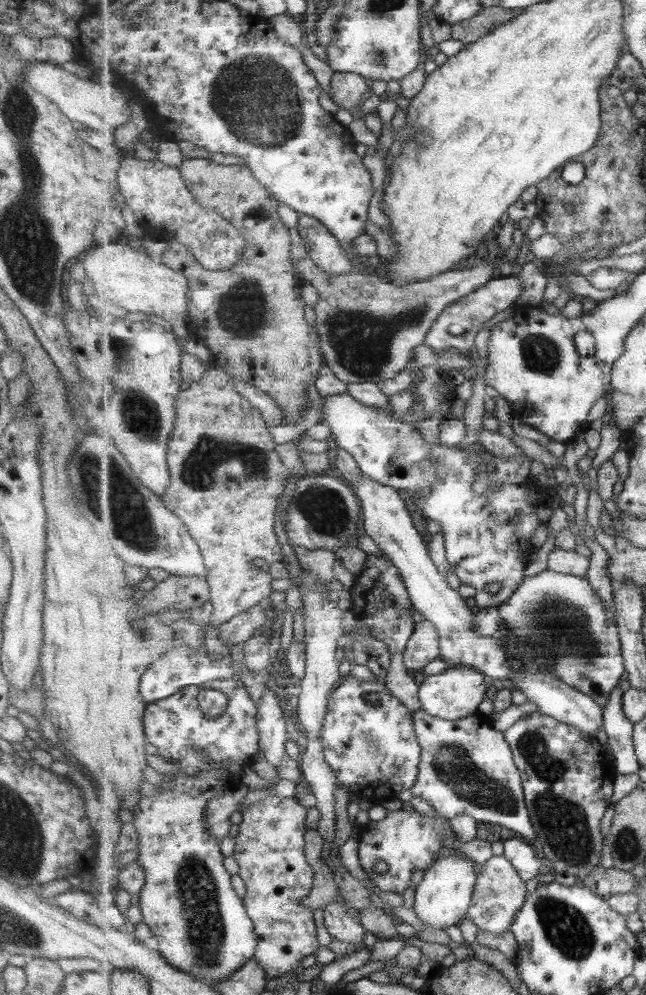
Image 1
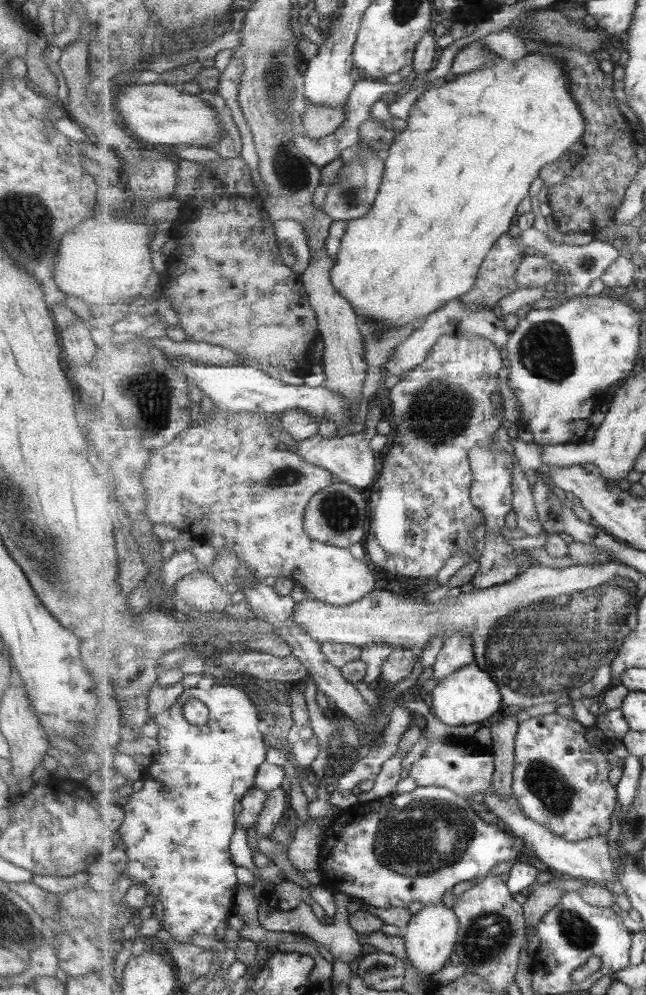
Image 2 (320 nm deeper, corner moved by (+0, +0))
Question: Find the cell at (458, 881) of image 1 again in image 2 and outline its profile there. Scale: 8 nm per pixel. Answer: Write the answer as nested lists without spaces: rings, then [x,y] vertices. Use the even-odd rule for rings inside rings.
[[[442,902],[428,904],[412,916],[402,935],[406,942],[407,956],[410,963],[418,970],[420,976],[443,970],[454,960],[457,939],[460,931],[460,917],[453,907],[447,908]]]

